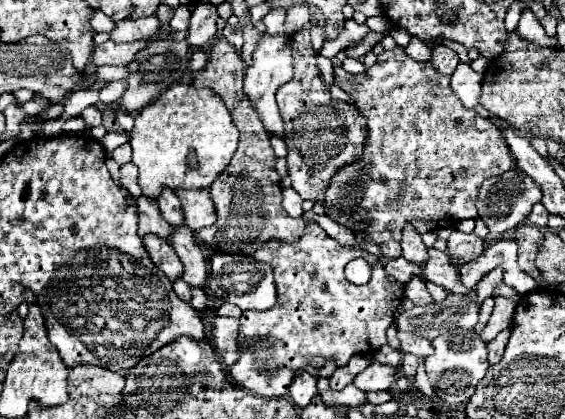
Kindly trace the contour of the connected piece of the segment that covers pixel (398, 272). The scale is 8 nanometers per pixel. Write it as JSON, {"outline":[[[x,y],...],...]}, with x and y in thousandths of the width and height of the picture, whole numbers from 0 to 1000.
{"outline":[[[719,616],[687,621],[680,635],[683,635],[683,644],[690,644],[690,659],[697,659],[708,678],[719,678],[719,673],[726,673],[736,659],[747,659],[747,635],[729,630]]]}

